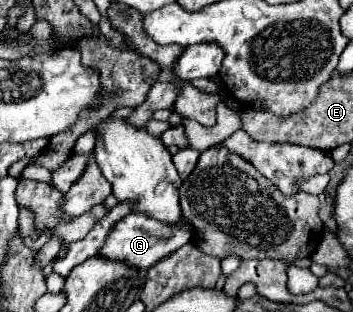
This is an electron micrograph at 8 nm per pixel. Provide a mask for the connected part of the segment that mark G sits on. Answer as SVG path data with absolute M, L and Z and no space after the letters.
M125 215L121 221L117 221L109 235L105 237L105 243L101 247L101 251L97 253L99 257L103 259L111 259L111 261L121 261L125 263L127 267L133 267L133 269L139 269L139 271L145 271L149 269L153 263L161 261L163 257L167 257L169 253L177 251L181 245L189 243L191 241L191 227L189 225L169 225L169 223L161 223L161 221L155 221L155 219L149 219L147 215Z

